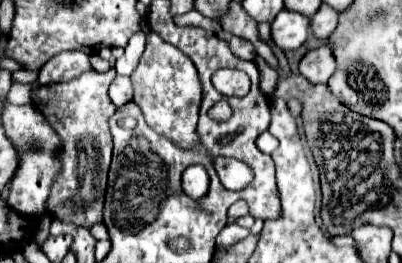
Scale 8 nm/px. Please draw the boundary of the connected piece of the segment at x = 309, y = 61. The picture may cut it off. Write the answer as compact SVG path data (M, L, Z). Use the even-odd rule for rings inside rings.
M320 46L316 50L306 52L306 56L298 64L298 70L312 84L326 84L336 70L336 62L330 46Z

